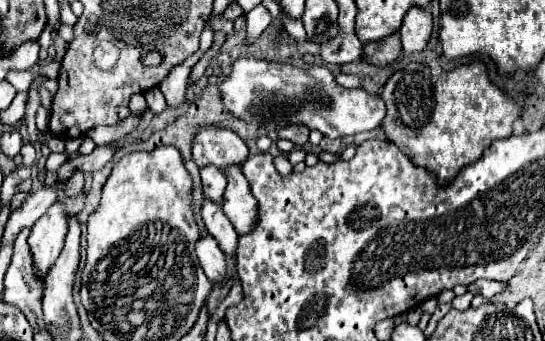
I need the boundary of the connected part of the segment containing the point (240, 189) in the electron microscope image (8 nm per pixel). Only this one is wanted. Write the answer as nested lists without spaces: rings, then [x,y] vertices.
[[[230,166],[226,170],[226,176],[228,176],[228,186],[224,192],[222,210],[226,218],[232,222],[238,236],[244,236],[248,234],[248,230],[252,230],[252,226],[256,226],[258,218],[256,198],[252,196],[250,186],[238,166]]]

